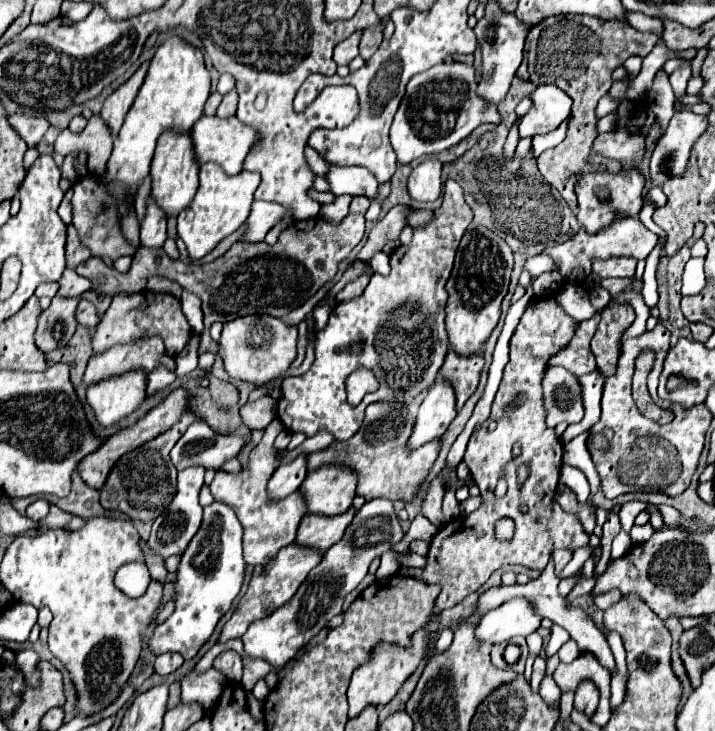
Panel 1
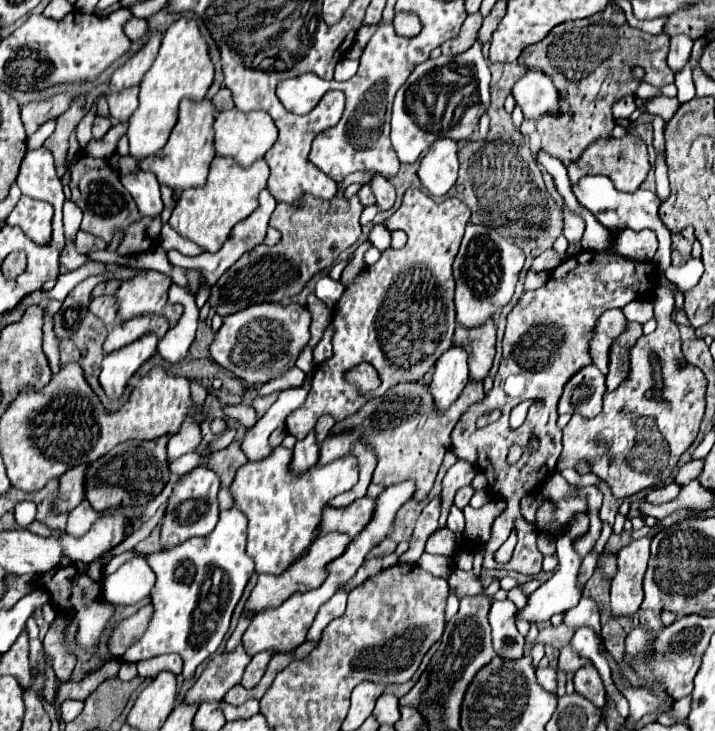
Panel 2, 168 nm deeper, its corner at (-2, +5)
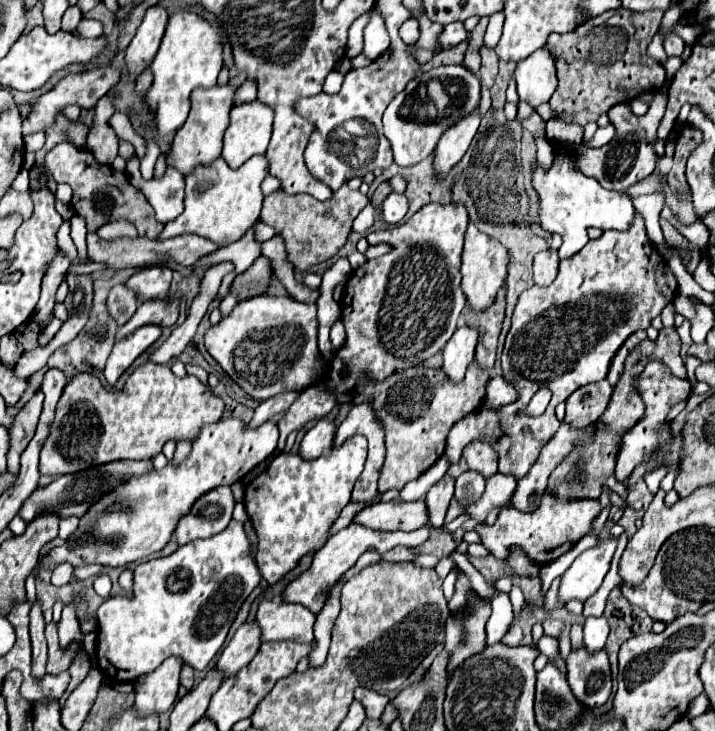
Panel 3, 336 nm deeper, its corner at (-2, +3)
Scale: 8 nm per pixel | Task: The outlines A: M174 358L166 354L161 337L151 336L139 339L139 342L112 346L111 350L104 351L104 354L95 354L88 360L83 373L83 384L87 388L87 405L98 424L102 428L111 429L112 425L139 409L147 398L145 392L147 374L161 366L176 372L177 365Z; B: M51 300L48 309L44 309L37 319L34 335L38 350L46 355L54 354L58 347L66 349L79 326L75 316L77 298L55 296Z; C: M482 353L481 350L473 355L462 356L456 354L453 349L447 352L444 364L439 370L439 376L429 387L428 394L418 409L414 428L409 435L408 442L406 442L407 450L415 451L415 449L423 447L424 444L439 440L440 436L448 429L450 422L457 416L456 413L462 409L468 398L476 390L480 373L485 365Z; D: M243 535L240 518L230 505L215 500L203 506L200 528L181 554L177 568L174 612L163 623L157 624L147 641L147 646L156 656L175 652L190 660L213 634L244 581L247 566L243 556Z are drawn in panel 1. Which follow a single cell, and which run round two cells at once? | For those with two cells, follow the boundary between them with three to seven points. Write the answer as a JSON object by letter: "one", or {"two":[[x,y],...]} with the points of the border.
{"A":{"two":[[146,374],[140,369],[131,370],[116,377],[110,377],[91,384],[87,388]]},"B":"one","C":{"two":[[438,377],[449,384],[454,393],[454,406],[457,411]]},"D":"one"}

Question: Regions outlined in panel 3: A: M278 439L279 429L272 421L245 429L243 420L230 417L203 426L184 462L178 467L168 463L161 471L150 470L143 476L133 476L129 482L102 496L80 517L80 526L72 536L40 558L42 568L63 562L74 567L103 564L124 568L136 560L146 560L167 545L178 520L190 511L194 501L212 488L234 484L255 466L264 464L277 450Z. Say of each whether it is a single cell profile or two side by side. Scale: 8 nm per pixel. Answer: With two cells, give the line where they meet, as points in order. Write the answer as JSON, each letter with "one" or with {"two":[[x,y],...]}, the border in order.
{"A":"one"}

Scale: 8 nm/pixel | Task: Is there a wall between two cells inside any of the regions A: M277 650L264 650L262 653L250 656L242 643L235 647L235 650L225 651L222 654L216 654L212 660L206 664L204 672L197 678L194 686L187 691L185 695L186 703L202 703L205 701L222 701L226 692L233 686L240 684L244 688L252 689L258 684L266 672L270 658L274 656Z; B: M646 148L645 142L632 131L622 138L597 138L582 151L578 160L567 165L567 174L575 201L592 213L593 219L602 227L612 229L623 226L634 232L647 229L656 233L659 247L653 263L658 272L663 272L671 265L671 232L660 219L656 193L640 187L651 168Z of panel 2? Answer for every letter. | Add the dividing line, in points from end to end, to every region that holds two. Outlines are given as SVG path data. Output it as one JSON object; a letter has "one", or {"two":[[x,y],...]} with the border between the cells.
{"A":{"two":[[252,656],[243,670],[239,683]]},"B":{"two":[[571,183],[587,174],[600,174],[605,175],[619,190],[631,192],[639,187]]}}

